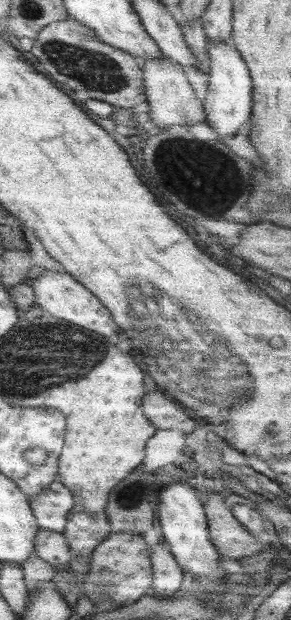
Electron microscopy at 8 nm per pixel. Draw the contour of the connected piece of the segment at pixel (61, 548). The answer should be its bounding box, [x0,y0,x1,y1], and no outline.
[35,530,71,570]

